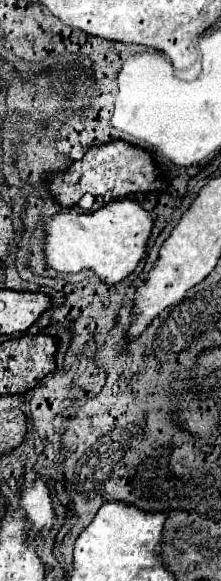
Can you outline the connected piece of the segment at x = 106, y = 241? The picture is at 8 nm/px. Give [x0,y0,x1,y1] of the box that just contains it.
[43,199,153,285]

